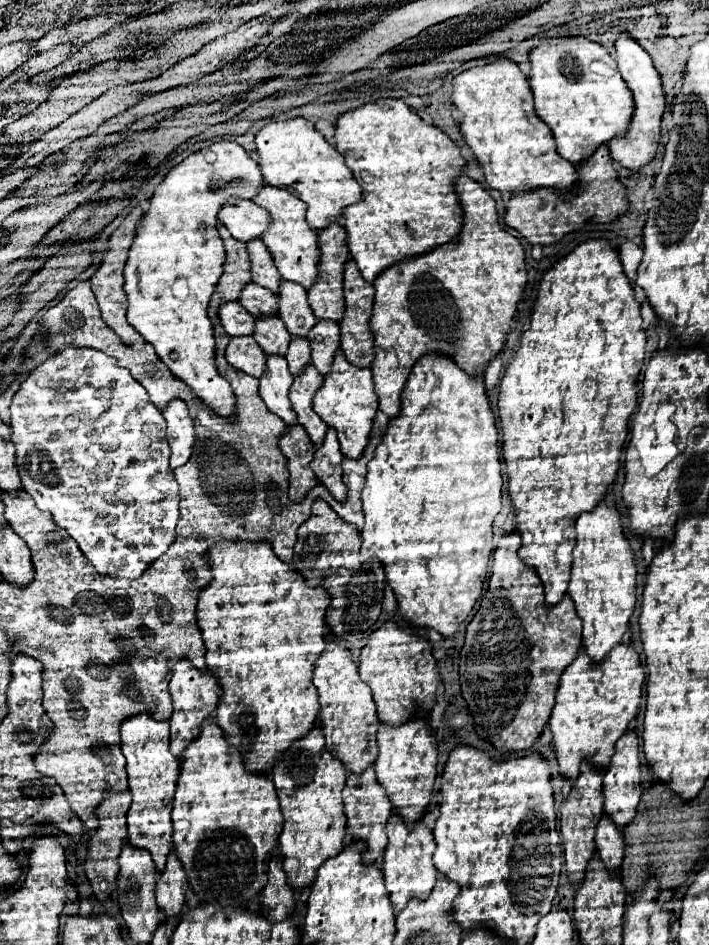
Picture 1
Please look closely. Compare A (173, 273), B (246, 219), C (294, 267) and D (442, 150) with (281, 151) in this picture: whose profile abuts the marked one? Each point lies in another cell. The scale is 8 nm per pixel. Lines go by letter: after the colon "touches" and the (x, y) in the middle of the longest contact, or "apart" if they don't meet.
A: touches (260, 170)
B: apart
C: touches (300, 200)
D: touches (352, 176)

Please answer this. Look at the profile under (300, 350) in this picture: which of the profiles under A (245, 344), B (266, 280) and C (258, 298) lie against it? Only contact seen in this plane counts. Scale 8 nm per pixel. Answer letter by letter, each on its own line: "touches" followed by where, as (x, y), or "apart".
A: apart
B: apart
C: apart

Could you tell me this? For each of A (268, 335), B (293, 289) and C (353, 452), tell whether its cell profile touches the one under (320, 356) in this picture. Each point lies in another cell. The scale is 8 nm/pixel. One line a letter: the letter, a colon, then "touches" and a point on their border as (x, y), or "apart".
A: apart
B: touches (311, 328)
C: touches (332, 363)

